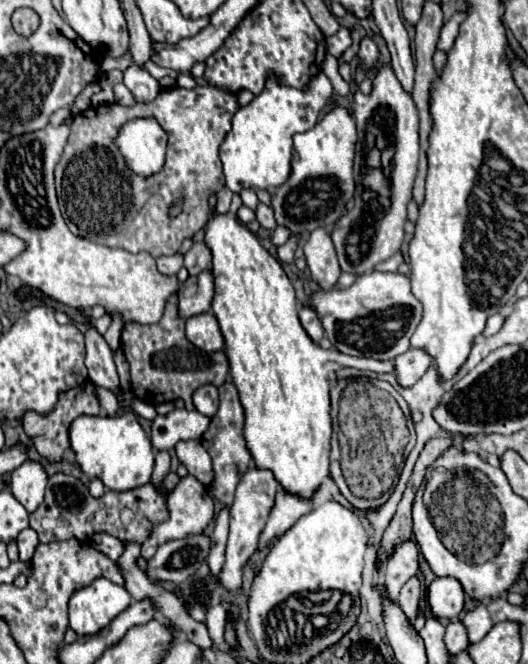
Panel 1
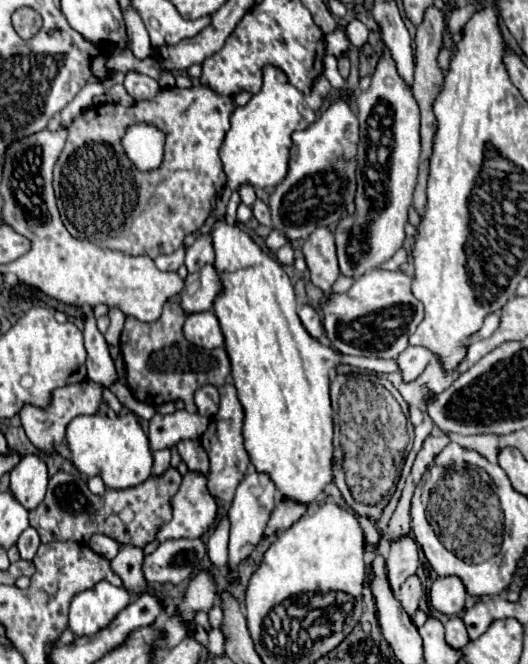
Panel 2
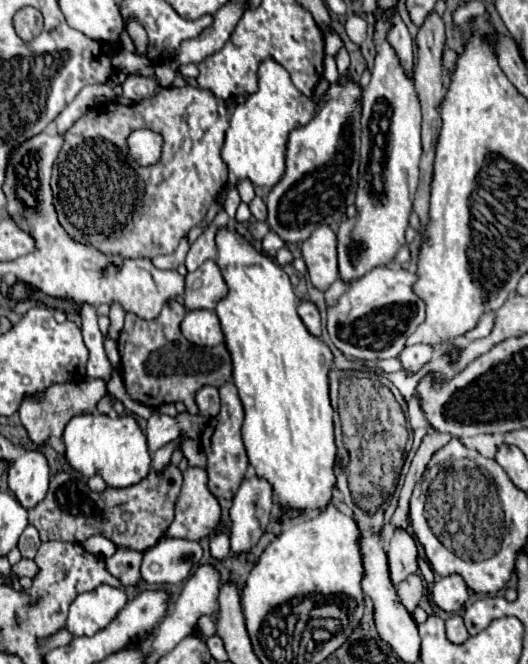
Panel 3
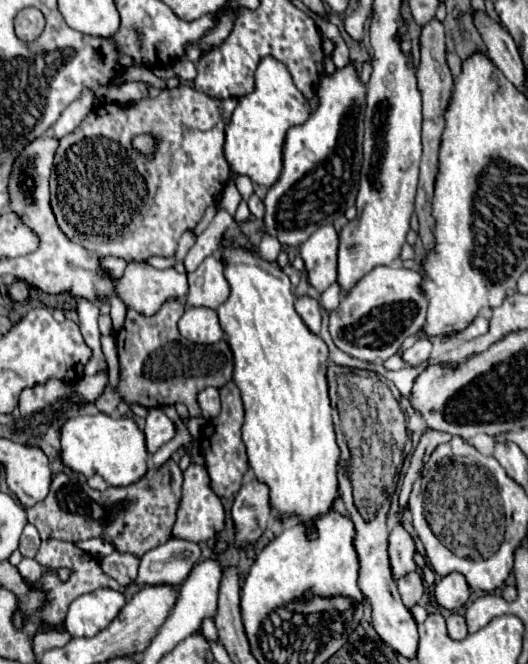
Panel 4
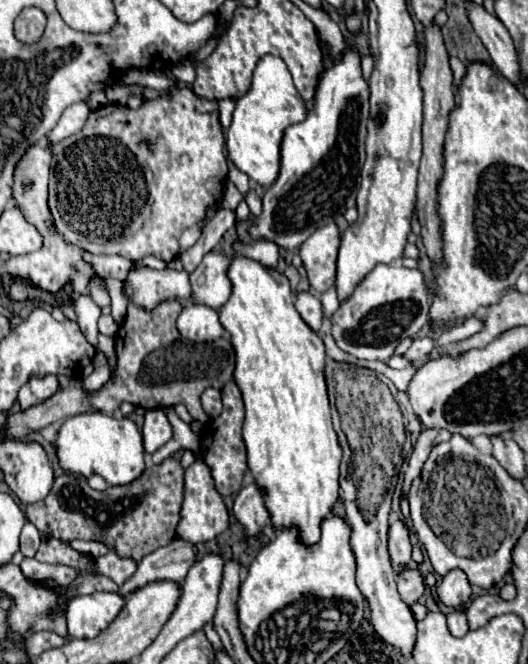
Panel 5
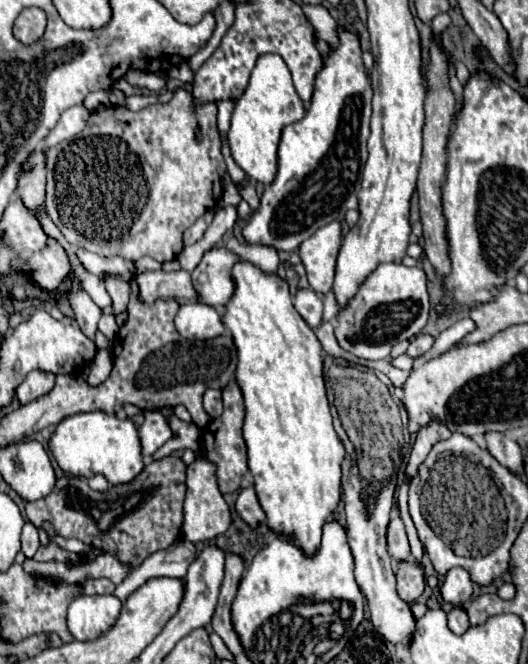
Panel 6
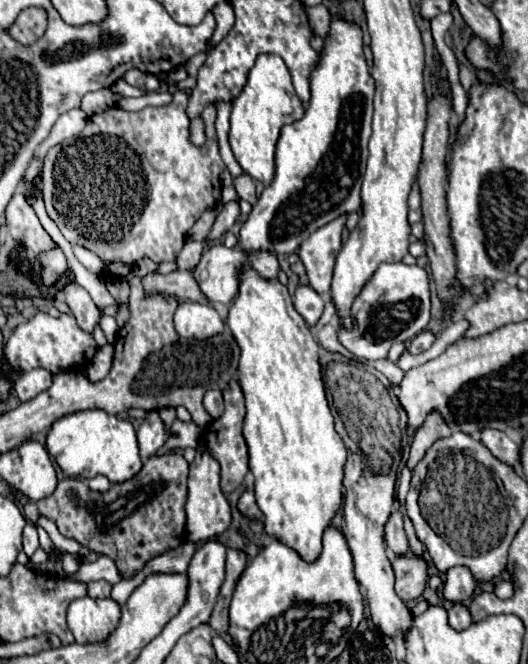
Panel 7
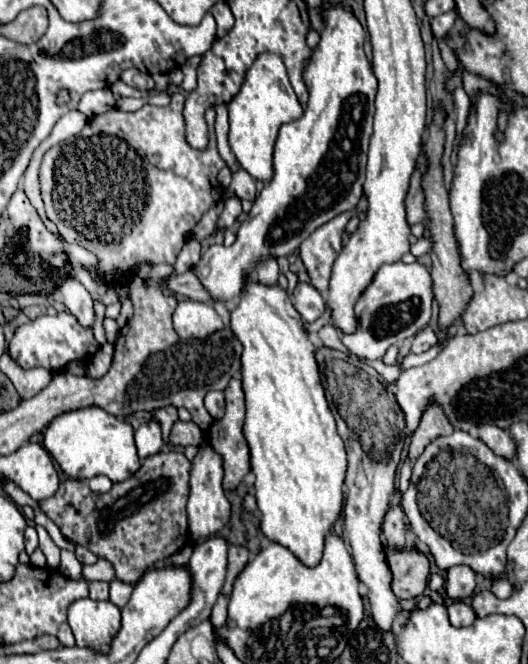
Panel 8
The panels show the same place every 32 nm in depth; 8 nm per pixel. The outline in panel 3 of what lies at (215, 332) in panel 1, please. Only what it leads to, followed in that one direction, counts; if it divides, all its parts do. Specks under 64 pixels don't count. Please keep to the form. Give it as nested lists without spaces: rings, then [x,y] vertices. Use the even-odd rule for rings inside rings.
[[[186,310],[180,330],[188,342],[198,346],[216,346],[224,342],[224,334],[214,310]]]

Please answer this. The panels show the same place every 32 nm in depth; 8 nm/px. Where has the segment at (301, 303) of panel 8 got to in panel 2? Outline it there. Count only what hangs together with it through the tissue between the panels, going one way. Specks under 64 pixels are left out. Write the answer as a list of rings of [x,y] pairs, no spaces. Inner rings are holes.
[[[310,304],[300,306],[298,316],[300,316],[304,328],[310,332],[310,336],[314,336],[314,338],[320,338],[320,336],[322,336],[322,322],[320,322],[320,316],[318,316],[318,312],[316,312]]]

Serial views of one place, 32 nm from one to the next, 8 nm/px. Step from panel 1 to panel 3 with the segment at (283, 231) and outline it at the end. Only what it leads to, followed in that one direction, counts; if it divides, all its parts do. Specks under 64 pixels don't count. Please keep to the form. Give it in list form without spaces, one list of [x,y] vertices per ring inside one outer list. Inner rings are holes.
[[[272,232],[262,238],[262,252],[264,252],[268,258],[274,258],[276,252],[278,252],[282,246],[284,246],[284,242],[282,242],[276,234],[272,234]]]

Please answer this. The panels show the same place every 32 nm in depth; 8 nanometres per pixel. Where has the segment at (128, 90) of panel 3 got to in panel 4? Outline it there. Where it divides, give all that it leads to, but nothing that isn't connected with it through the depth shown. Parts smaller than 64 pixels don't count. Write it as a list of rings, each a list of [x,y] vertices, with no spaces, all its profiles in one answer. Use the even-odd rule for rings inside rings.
[[[124,82],[120,86],[110,88],[106,100],[119,104],[128,103],[128,101],[139,101],[148,96],[148,90],[150,90],[150,86],[144,84],[144,82]]]

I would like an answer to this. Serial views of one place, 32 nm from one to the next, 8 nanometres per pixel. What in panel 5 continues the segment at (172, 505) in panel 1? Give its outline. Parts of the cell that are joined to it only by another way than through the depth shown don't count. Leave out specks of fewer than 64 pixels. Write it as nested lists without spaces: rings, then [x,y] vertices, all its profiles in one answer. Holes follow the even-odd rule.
[[[196,460],[192,466],[186,468],[186,486],[184,486],[184,504],[182,504],[182,520],[176,528],[178,536],[182,540],[188,540],[192,544],[214,540],[218,534],[222,534],[228,528],[228,508],[222,500],[222,496],[216,492],[210,468],[204,460]]]

